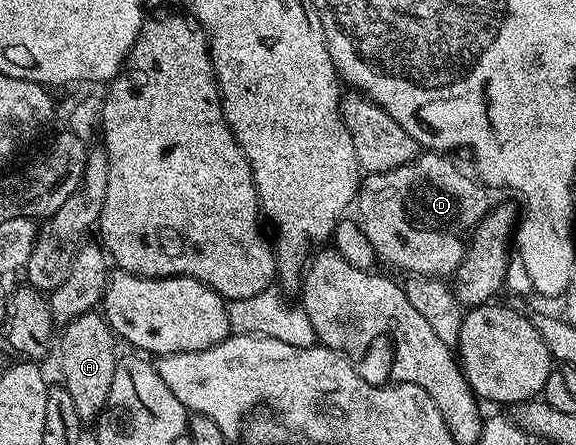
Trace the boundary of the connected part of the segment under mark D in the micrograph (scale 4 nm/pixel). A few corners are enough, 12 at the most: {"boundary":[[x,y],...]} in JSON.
{"boundary":[[438,151],[367,173],[375,258],[446,279],[488,208]]}

